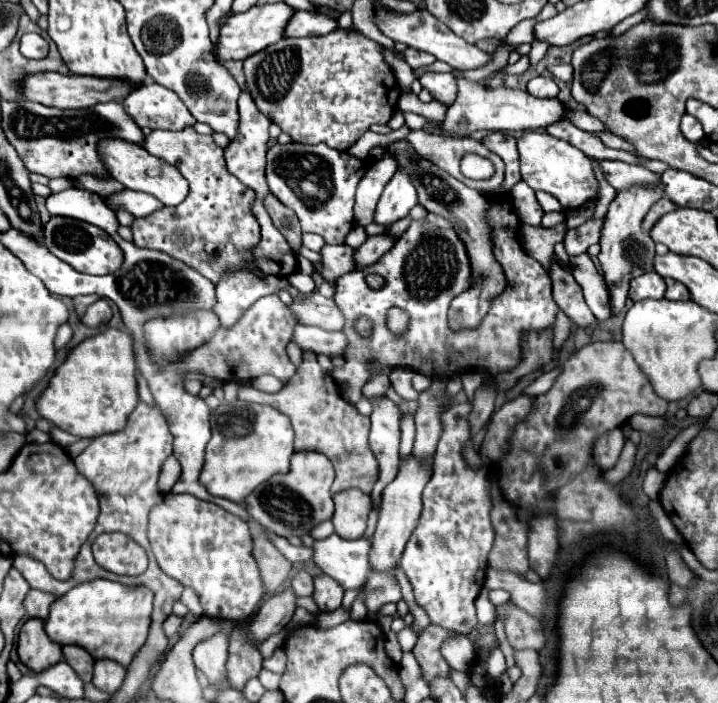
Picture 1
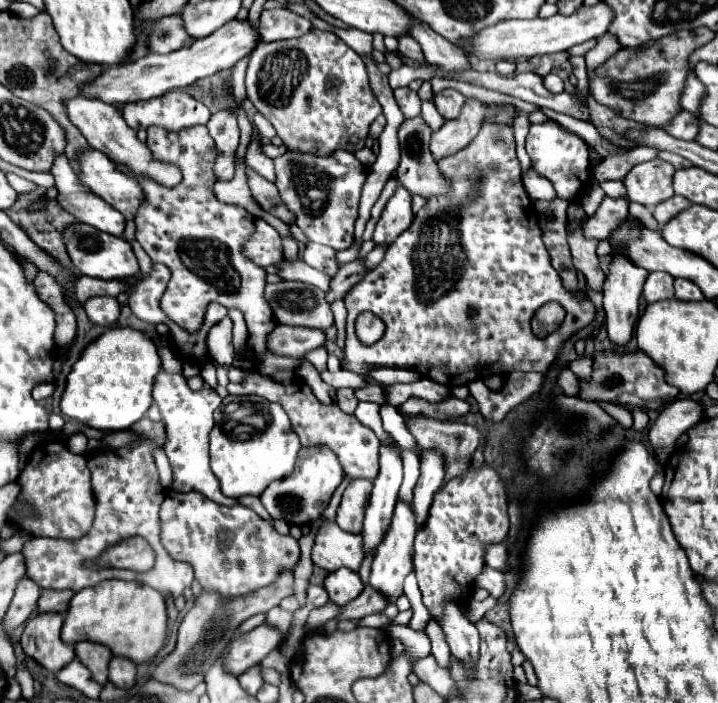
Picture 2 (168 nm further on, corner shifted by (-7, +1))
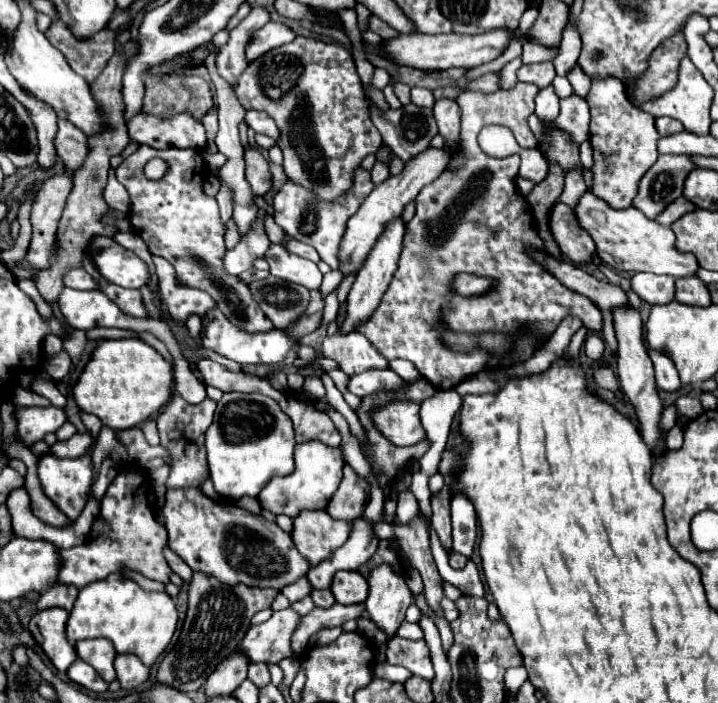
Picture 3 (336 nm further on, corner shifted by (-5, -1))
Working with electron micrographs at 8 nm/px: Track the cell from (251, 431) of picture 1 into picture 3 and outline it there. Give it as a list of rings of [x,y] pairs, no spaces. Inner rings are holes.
[[[241,392],[223,394],[223,398],[217,402],[213,424],[205,434],[209,476],[213,468],[213,484],[217,494],[255,498],[271,478],[287,476],[295,470],[293,446],[293,424],[273,398]]]

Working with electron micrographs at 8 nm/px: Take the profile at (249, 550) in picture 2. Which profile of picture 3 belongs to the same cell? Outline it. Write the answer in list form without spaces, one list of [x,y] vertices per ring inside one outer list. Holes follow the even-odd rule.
[[[167,490],[163,516],[171,550],[193,570],[211,574],[227,586],[243,582],[247,586],[281,590],[303,578],[309,570],[309,560],[297,552],[291,536],[275,522],[237,508],[235,504],[217,502],[201,490]]]

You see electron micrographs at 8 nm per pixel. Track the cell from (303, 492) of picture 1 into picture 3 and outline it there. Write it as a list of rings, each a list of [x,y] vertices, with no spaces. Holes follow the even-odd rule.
[[[303,442],[295,446],[295,472],[285,478],[273,478],[257,496],[259,504],[273,514],[285,514],[295,518],[303,510],[323,510],[329,504],[329,498],[341,482],[343,454],[341,448],[325,446],[323,442]]]

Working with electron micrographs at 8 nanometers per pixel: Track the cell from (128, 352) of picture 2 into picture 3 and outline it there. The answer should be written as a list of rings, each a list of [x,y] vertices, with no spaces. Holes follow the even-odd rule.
[[[119,338],[119,340],[103,340],[91,360],[87,362],[79,382],[73,388],[73,396],[77,406],[83,412],[95,414],[105,426],[113,430],[127,430],[135,428],[137,424],[145,422],[151,414],[155,414],[161,406],[165,406],[173,396],[173,364],[165,360],[155,348],[137,340],[137,338]]]

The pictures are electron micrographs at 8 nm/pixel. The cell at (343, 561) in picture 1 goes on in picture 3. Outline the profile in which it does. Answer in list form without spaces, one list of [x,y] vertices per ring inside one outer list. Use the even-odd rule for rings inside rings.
[[[303,510],[293,518],[291,538],[297,550],[315,566],[341,548],[349,532],[349,522],[333,520],[325,510]]]

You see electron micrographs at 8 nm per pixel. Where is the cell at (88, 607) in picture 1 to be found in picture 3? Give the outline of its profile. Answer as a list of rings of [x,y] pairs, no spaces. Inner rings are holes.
[[[117,572],[79,590],[67,620],[67,638],[71,644],[85,638],[107,638],[119,654],[133,652],[145,666],[151,666],[169,646],[177,620],[175,600],[167,592],[145,592],[137,582]]]

